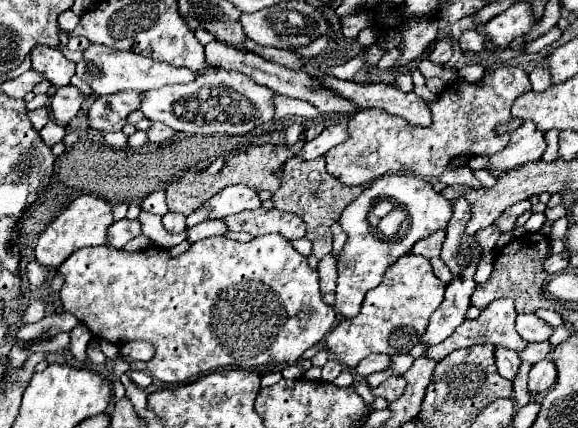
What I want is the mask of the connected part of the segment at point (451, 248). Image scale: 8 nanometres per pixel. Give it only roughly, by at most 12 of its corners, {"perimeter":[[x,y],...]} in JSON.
{"perimeter":[[454,200],[442,260],[452,272],[444,302],[420,338],[446,340],[462,322],[482,258],[466,234],[470,204]]}

